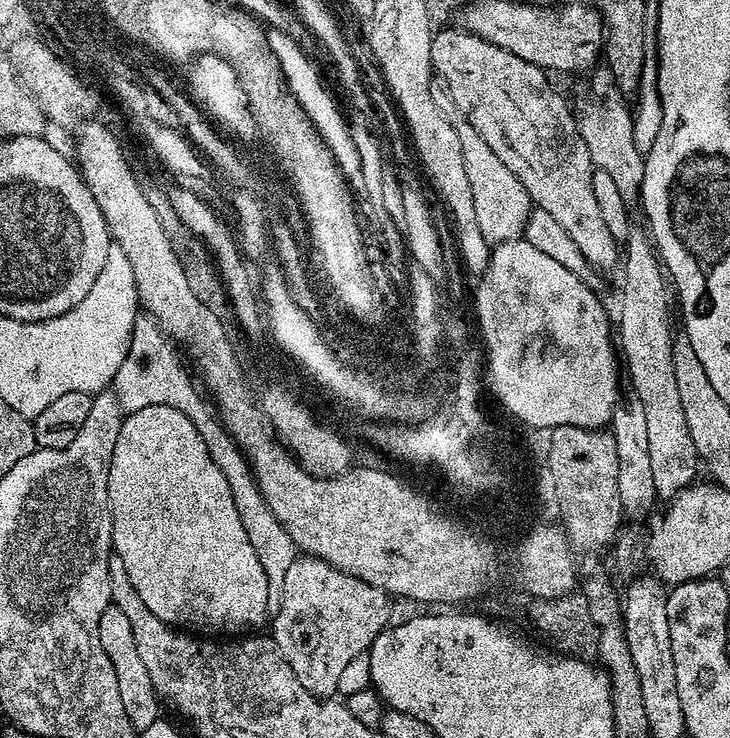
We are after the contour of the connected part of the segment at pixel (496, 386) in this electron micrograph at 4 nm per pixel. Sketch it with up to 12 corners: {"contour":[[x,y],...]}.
{"contour":[[524,238],[476,284],[486,384],[532,430],[603,429],[618,348]]}

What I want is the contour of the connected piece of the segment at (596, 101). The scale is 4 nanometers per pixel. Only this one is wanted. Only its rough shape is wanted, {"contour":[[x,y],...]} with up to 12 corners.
{"contour":[[606,66],[591,69],[576,125],[593,165],[632,206],[644,157]]}

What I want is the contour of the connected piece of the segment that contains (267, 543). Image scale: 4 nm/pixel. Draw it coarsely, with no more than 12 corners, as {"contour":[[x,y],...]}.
{"contour":[[136,315],[120,408],[165,404],[202,434],[266,572],[269,609],[298,555],[247,457],[154,317]]}

